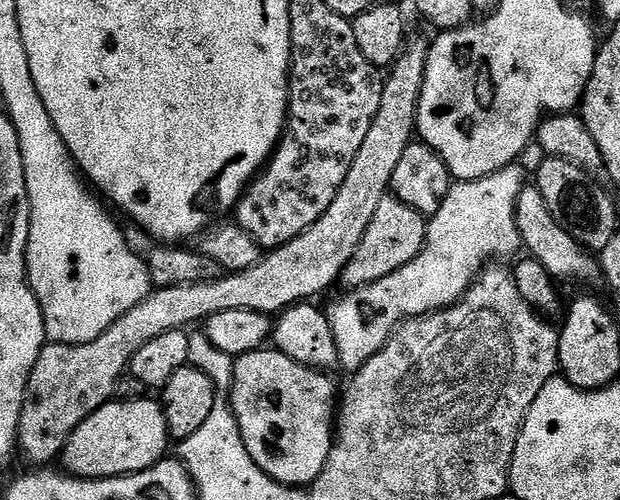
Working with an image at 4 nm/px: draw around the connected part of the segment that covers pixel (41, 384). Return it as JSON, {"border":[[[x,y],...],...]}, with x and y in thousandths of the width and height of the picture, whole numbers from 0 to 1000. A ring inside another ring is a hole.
{"border":[[[673,72],[655,78],[652,96],[640,110],[640,122],[626,138],[624,150],[619,154],[621,170],[618,172],[618,196],[611,196],[611,228],[605,228],[605,244],[598,244],[598,260],[592,260],[592,276],[585,276],[585,292],[579,292],[579,308],[573,308],[573,324],[566,324],[566,340],[560,340],[560,356],[553,356],[553,372],[547,372],[547,388],[540,396],[540,404],[534,404],[534,412],[527,412],[524,426],[515,436],[515,444],[508,444],[508,452],[502,452],[495,460],[489,460],[489,468],[482,468],[482,476],[476,476],[469,484],[463,484],[456,492],[429,502],[426,510],[416,518],[415,526],[402,536],[395,536],[390,544],[369,544],[358,548],[347,560],[335,560],[334,564],[315,564],[313,568],[290,568],[289,572],[276,572],[274,576],[253,576],[240,586],[237,598],[224,604],[224,612],[218,612],[211,620],[205,620],[205,628],[198,628],[198,636],[192,636],[173,660],[166,660],[166,668],[160,668],[160,676],[153,676],[153,684],[140,684],[139,688],[87,688],[84,684],[74,686],[73,698],[63,708],[63,716],[56,724],[56,732],[50,740],[50,756],[47,770],[40,782],[40,810],[34,822],[31,836],[31,852],[27,854],[27,884],[31,890],[32,910],[40,910],[48,920],[48,930],[53,932],[79,932],[85,918],[97,914],[105,902],[108,884],[115,876],[118,862],[124,858],[134,842],[147,828],[153,828],[153,820],[160,820],[177,800],[184,798],[189,782],[189,766],[195,762],[195,754],[203,750],[205,738],[210,734],[213,716],[227,694],[237,684],[244,684],[244,676],[256,676],[256,668],[269,668],[271,664],[282,664],[297,658],[298,648],[323,650],[340,628],[353,628],[353,620],[411,620],[413,624],[424,624],[429,628],[452,628],[460,618],[468,616],[473,608],[484,608],[487,604],[503,602],[505,592],[511,592],[516,584],[524,584],[539,566],[540,570],[548,562],[550,548],[555,544],[560,524],[573,508],[573,500],[579,492],[579,484],[585,484],[585,468],[592,468],[592,452],[598,452],[598,436],[605,436],[605,418],[611,414],[611,404],[618,404],[618,396],[629,382],[627,366],[631,364],[631,348],[637,348],[637,332],[650,318],[650,300],[656,300],[656,292],[668,278],[673,262],[673,206],[679,194],[682,180],[682,156],[689,140],[689,116],[692,114],[690,78]]]}

